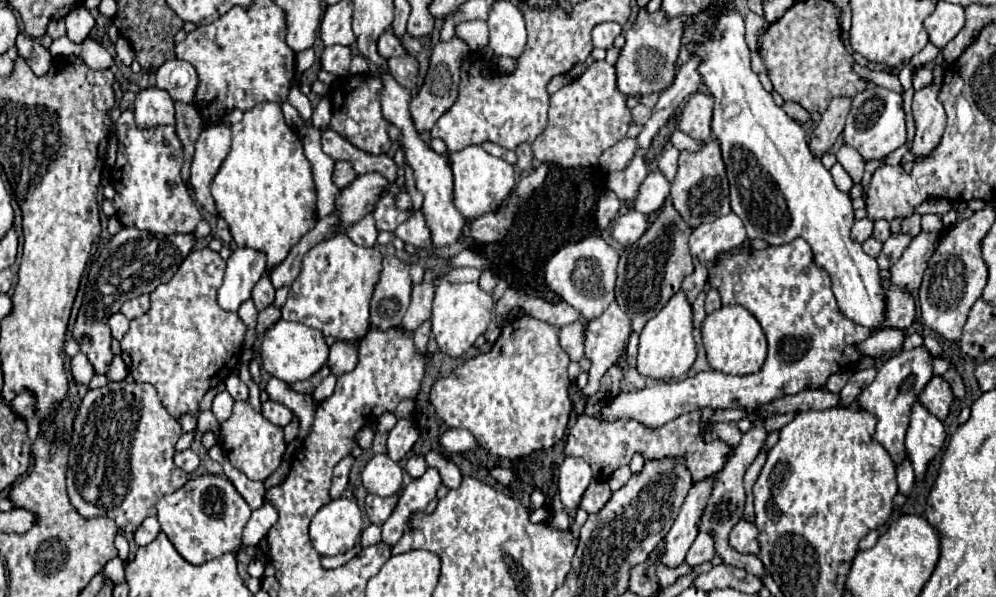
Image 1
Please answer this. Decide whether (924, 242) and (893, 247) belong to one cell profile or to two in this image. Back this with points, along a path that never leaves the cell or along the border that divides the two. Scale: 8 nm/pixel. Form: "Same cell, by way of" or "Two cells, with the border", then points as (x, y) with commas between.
Two cells, with the border (889, 269), (894, 264), (896, 264), (896, 262), (898, 262), (898, 260), (902, 257), (904, 250), (906, 250), (906, 248), (910, 245), (911, 239)

